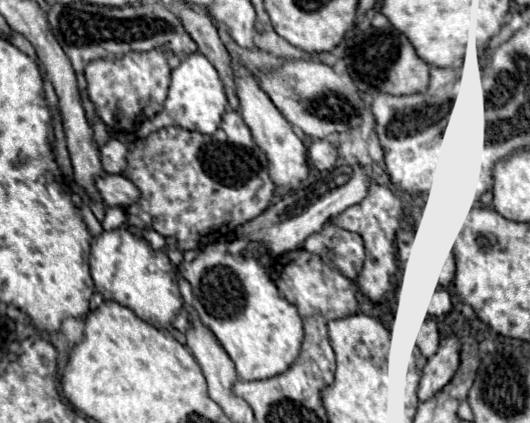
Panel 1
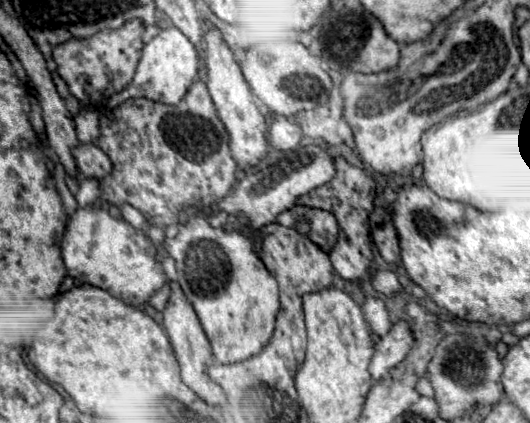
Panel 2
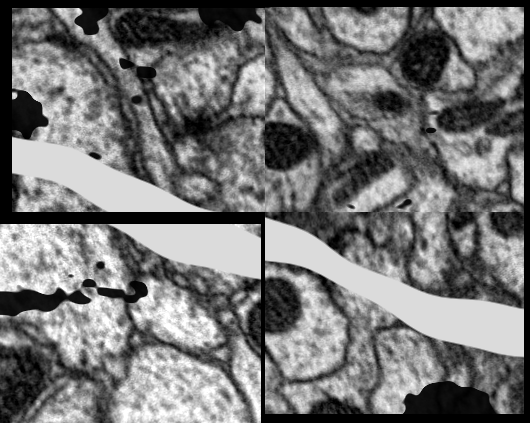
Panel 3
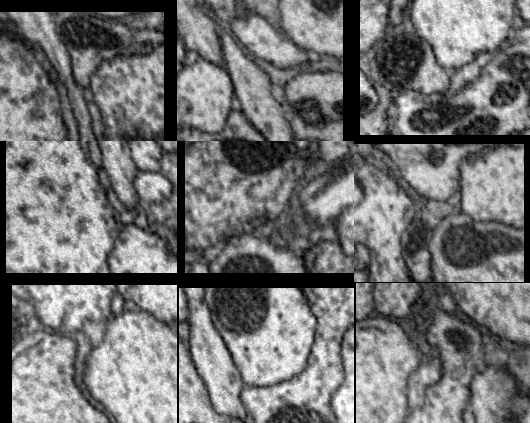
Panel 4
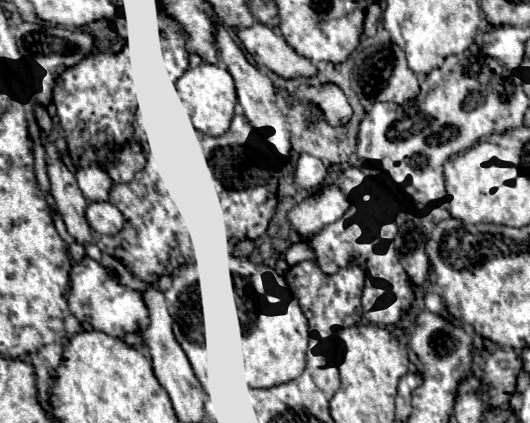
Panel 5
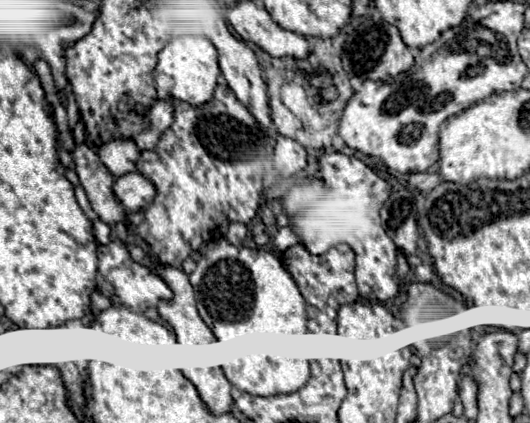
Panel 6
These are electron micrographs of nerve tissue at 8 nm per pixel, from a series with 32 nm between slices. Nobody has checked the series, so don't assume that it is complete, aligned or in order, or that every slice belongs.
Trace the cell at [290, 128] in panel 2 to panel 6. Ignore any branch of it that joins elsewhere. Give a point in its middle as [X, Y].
[290, 157]

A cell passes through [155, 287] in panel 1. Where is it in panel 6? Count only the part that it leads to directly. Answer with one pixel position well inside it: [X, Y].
[120, 278]

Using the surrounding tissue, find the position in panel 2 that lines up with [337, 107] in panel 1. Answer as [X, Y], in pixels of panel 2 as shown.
[307, 86]

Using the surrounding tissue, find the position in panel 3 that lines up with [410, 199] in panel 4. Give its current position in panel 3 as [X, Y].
[457, 191]

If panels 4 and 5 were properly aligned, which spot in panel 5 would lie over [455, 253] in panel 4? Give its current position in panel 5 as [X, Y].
[450, 256]

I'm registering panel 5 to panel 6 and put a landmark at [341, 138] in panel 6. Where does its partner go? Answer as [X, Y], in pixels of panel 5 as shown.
[355, 151]

